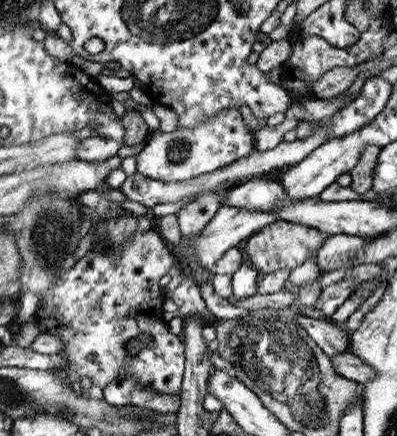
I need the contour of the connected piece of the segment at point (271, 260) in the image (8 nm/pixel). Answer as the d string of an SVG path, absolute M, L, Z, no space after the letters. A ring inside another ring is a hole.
M276 220L240 244L242 261L249 261L261 275L274 273L279 269L294 269L313 253L317 253L327 236L325 232L319 232L315 227L308 227L306 224Z

